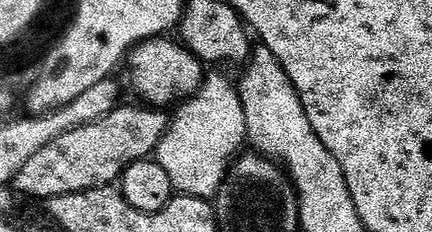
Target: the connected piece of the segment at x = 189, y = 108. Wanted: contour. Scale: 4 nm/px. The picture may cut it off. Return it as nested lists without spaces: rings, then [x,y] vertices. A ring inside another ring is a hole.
[[[208,74],[198,91],[187,97],[176,110],[176,113],[171,113],[168,129],[162,142],[158,142],[154,159],[166,174],[170,174],[170,182],[177,193],[215,197],[216,191],[224,184],[233,159],[241,155],[243,148],[240,147],[245,147],[248,138],[240,89],[224,76]]]

